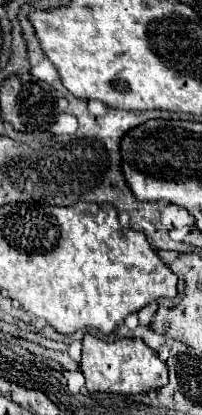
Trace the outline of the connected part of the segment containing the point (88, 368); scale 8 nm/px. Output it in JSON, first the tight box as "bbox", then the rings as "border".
{"bbox":[80,335,168,393],"border":[[[84,335],[82,339],[82,361],[80,371],[86,377],[88,391],[108,391],[108,393],[144,393],[150,389],[160,389],[168,381],[168,367],[158,359],[158,355],[142,339],[118,339],[104,343],[94,335]]]}

